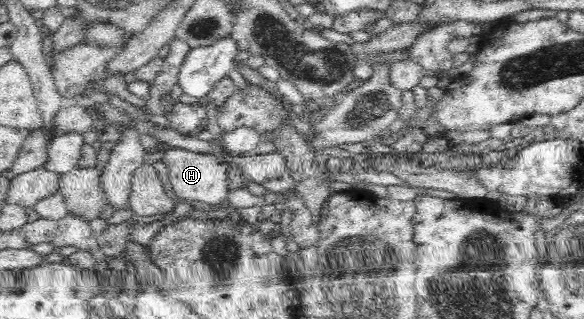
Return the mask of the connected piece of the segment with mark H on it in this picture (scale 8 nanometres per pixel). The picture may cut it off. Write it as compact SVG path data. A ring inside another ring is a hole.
M172 148L164 152L161 160L169 171L169 184L177 197L185 201L199 201L208 205L221 206L228 199L228 170L231 164L217 154L201 154Z

